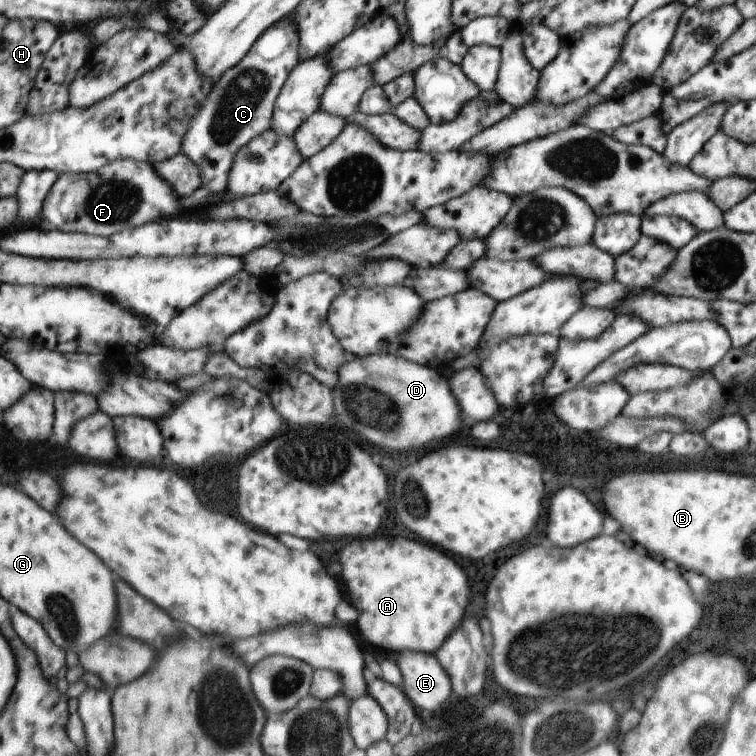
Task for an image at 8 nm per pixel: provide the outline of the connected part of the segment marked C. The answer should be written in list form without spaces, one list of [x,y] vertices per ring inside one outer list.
[[[289,14],[265,30],[249,54],[213,82],[208,97],[192,117],[180,146],[180,154],[199,167],[200,186],[210,190],[210,201],[225,195],[233,156],[255,136],[269,130],[275,98],[299,62],[298,45],[299,36]]]

